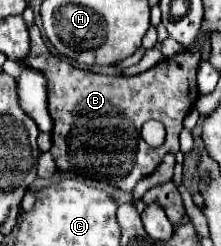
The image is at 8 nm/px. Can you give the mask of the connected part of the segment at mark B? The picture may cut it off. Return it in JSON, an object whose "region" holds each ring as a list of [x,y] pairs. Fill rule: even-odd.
{"region":[[[35,24],[29,28],[29,40],[31,40],[29,54],[21,60],[21,64],[41,72],[47,78],[49,114],[53,118],[51,154],[53,154],[59,170],[75,172],[93,184],[115,186],[115,188],[121,188],[125,192],[131,192],[143,176],[151,174],[161,164],[161,160],[167,152],[177,152],[179,134],[183,130],[183,118],[187,116],[187,112],[195,106],[195,102],[199,98],[195,74],[197,74],[197,66],[201,62],[201,56],[197,50],[195,52],[183,50],[171,58],[165,58],[163,62],[159,62],[151,70],[137,74],[137,76],[105,76],[105,74],[79,70],[79,68],[71,66],[67,60],[61,60],[55,54],[51,54],[51,50],[45,46],[41,32]],[[147,120],[159,120],[167,130],[165,142],[159,148],[151,148],[141,138],[141,126]]]}

